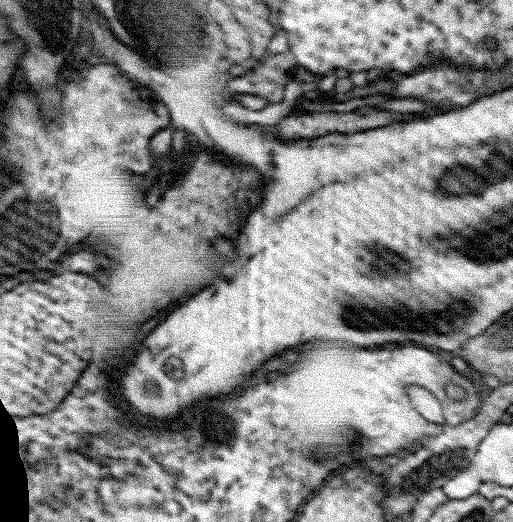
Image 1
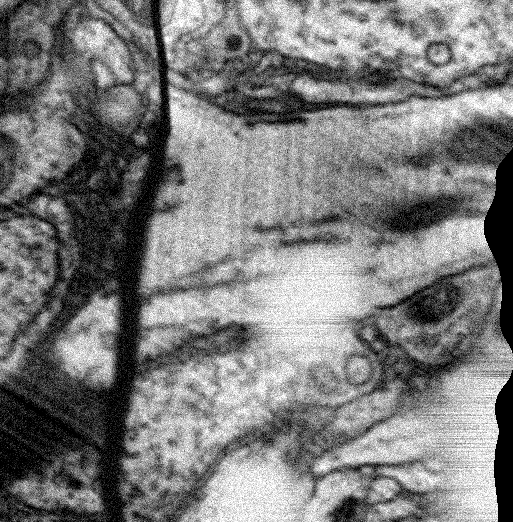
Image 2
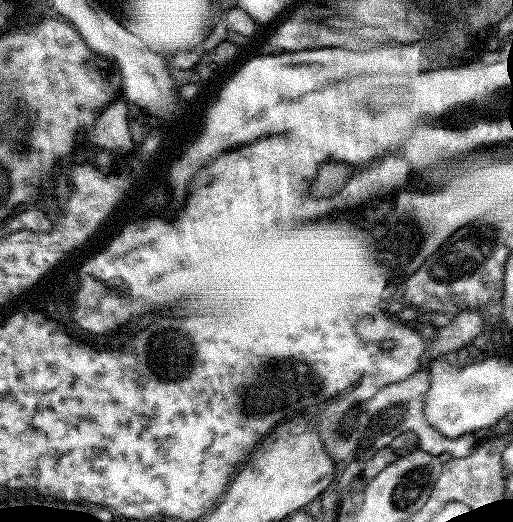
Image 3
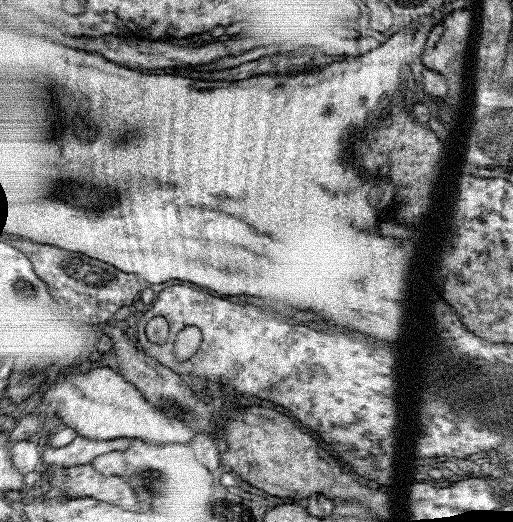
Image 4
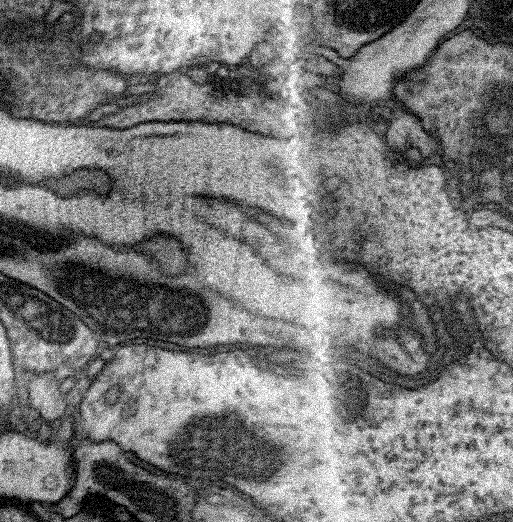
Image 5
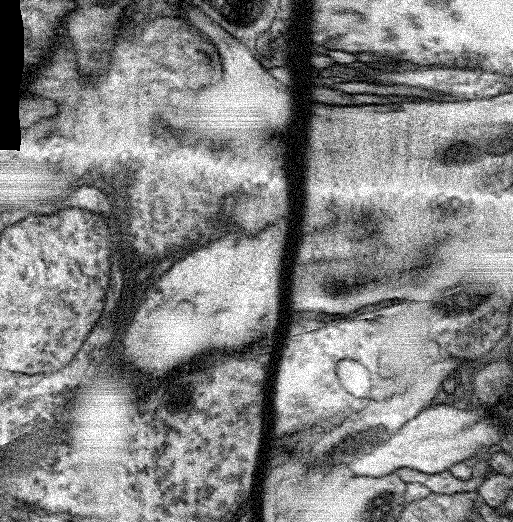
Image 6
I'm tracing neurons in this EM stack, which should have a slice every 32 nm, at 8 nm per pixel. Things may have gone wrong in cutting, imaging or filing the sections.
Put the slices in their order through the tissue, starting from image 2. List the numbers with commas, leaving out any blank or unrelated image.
2, 4, 6, 1, 3, 5

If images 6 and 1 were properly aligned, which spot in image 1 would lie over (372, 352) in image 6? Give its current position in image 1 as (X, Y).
(436, 380)

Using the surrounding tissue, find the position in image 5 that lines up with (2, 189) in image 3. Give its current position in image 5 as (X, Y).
(507, 190)

